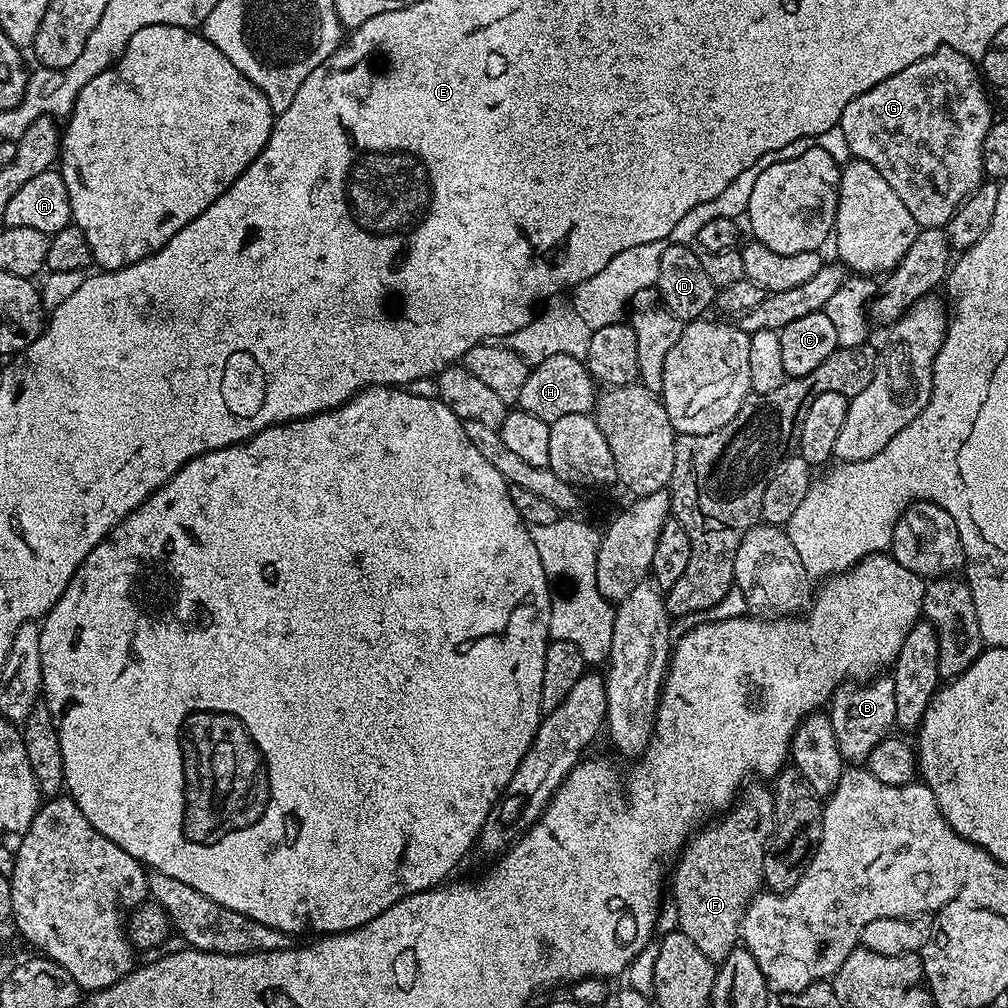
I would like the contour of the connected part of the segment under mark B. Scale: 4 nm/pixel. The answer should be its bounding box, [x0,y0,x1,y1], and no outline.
[830,674,894,765]

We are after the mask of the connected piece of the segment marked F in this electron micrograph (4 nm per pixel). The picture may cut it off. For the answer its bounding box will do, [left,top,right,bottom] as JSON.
[670,782,776,962]

